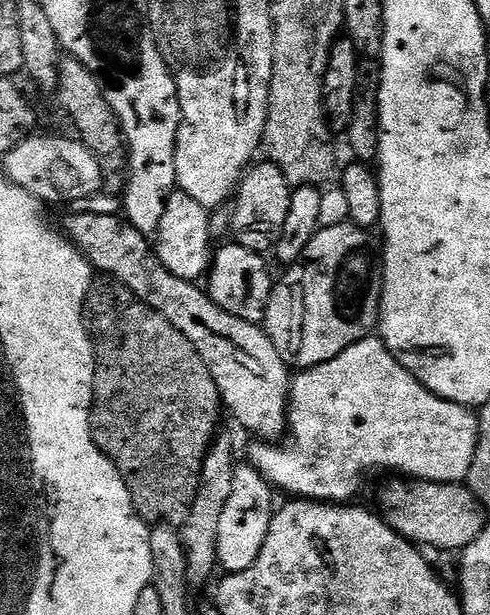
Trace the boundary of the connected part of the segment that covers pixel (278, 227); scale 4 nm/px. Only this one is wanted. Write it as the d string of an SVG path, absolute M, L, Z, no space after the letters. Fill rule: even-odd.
M268 159L262 161L262 165L254 164L237 186L231 205L231 237L236 244L265 255L283 235L283 223L287 223L287 211L291 211L294 186L289 184L275 162Z

